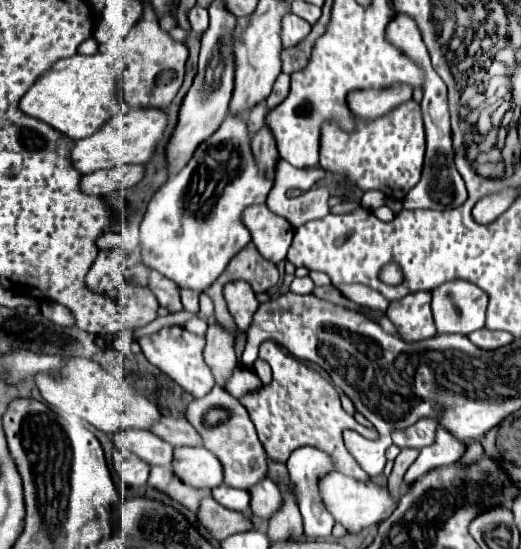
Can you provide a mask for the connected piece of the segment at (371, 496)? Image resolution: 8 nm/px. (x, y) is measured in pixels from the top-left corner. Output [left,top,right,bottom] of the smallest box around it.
[318,471,392,533]

